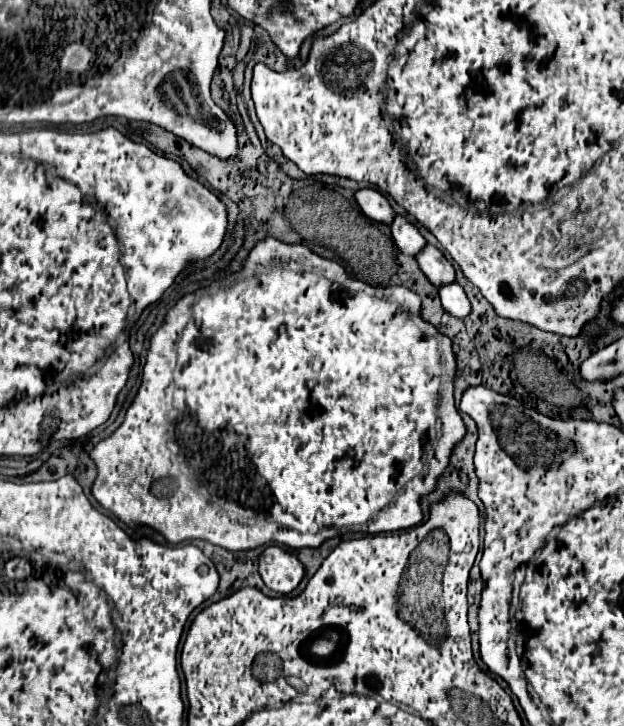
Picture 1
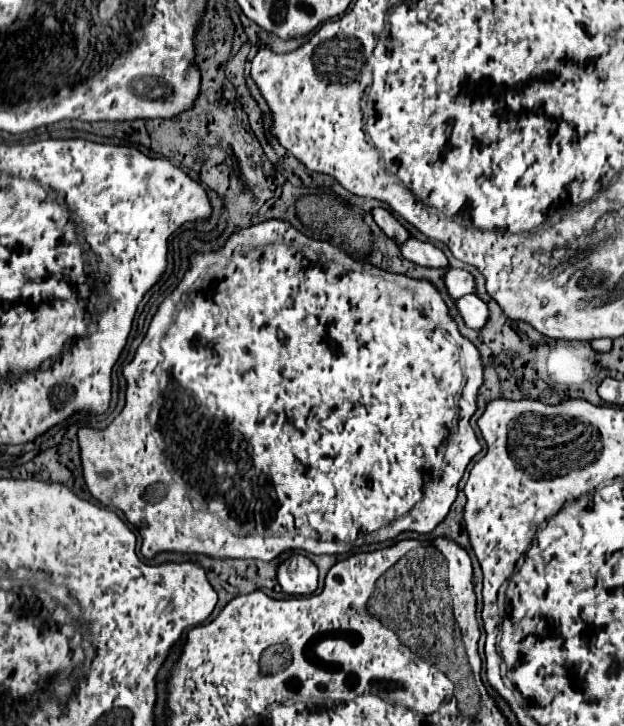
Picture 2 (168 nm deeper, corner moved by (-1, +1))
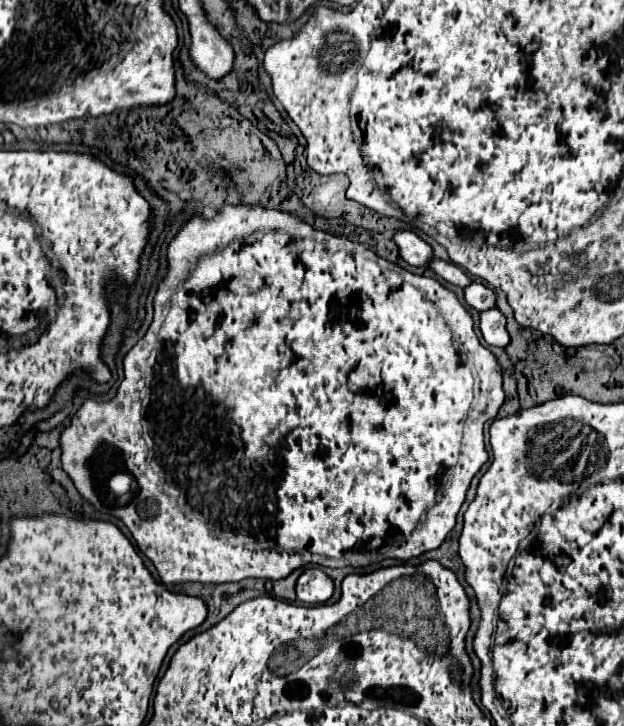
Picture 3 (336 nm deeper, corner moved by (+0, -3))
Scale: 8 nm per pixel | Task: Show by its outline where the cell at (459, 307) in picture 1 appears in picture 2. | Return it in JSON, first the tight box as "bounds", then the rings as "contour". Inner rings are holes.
{"bounds":[455,293,489,329],"contour":[[[469,293],[463,299],[459,297],[459,299],[455,299],[455,305],[457,305],[457,309],[459,309],[459,313],[461,313],[467,327],[481,329],[485,325],[489,311],[487,311],[487,305],[477,295]]]}

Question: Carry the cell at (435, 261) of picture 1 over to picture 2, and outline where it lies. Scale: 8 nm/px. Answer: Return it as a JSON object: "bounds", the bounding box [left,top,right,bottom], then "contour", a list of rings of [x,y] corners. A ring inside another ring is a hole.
{"bounds":[443,267,475,299],"contour":[[[449,267],[445,277],[443,277],[443,281],[445,281],[445,287],[447,287],[447,291],[449,291],[449,295],[453,299],[459,299],[459,297],[475,291],[473,275],[469,271],[463,271],[463,269]]]}

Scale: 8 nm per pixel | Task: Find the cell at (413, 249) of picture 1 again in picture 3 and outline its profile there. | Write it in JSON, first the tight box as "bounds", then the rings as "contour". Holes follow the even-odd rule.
{"bounds":[430,259,472,289],"contour":[[[434,259],[434,261],[430,263],[430,269],[432,269],[434,273],[438,273],[444,281],[448,281],[448,283],[452,283],[452,285],[458,285],[458,287],[462,287],[462,289],[472,283],[472,279],[470,279],[460,267],[456,267],[454,263],[446,263],[446,261]]]}

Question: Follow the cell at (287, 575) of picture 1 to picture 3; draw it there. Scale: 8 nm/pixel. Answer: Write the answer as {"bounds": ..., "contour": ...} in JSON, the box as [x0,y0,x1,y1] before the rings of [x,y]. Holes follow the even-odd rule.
{"bounds":[296,567,334,605],"contour":[[[316,567],[304,569],[296,585],[298,601],[306,605],[322,605],[332,597],[332,593],[334,593],[334,581],[324,571]]]}

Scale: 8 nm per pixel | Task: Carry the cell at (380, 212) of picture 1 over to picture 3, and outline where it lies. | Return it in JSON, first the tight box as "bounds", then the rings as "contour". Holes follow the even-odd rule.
{"bounds":[394,231,434,267],"contour":[[[396,231],[394,241],[400,247],[402,259],[412,267],[428,267],[430,259],[434,259],[432,247],[412,231]]]}

